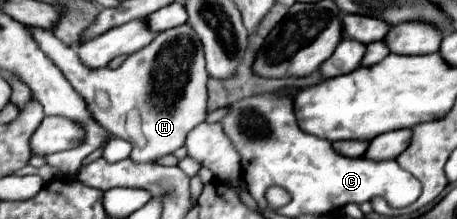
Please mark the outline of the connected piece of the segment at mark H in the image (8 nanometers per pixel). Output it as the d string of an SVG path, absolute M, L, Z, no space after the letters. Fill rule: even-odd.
M190 24L160 32L152 44L130 54L116 70L110 70L108 66L88 68L80 62L76 48L62 44L52 32L36 28L30 28L30 32L44 54L84 98L96 120L102 116L104 106L110 106L108 112L104 112L104 126L112 136L124 138L132 144L130 158L134 162L154 162L160 156L172 154L184 144L188 132L206 120L208 72L204 68L202 42L198 42L198 34L194 34ZM102 94L106 94L108 100Z

